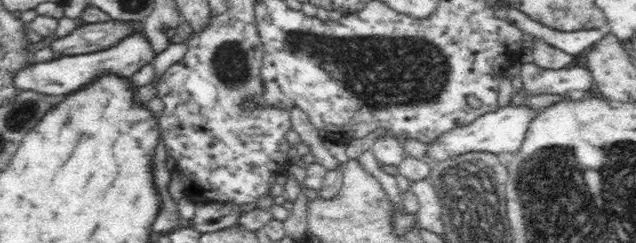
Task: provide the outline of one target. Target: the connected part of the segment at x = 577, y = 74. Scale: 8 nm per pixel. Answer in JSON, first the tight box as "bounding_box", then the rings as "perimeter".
{"bounding_box":[521,61,593,95],"perimeter":[[[528,61],[521,63],[522,85],[528,95],[564,95],[569,91],[584,91],[593,85],[593,77],[583,64],[576,63],[562,69],[542,69]]]}

